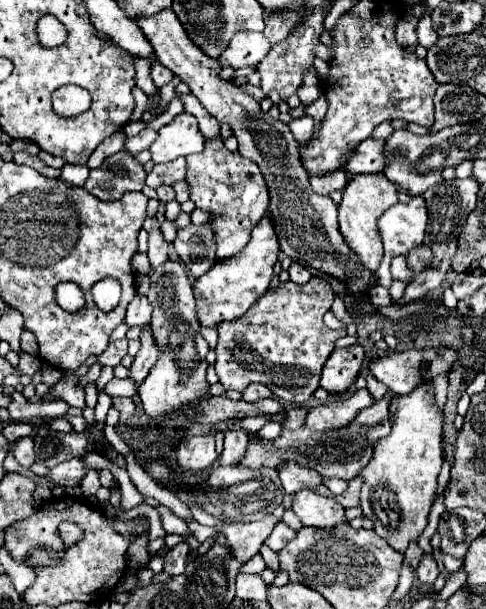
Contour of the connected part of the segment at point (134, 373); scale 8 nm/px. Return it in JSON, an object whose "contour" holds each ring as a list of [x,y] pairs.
{"contour":[[[144,324],[142,326],[142,334],[140,334],[140,352],[136,354],[136,360],[134,360],[134,364],[132,364],[132,368],[130,368],[130,376],[140,384],[142,380],[144,380],[144,376],[148,376],[148,372],[150,372],[150,368],[156,364],[156,360],[158,360],[158,348],[156,348],[156,344],[154,344],[154,340],[152,340],[152,330],[148,328],[148,324]]]}

